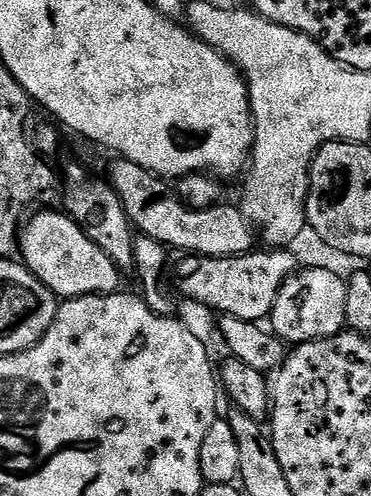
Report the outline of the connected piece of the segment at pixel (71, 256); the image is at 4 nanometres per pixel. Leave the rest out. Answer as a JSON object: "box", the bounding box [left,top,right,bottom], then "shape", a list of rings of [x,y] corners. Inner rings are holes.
{"box":[18,212,121,298],"shape":[[[67,212],[36,213],[23,222],[18,234],[18,253],[25,269],[29,269],[57,298],[85,297],[95,293],[114,293],[121,288],[121,270],[78,227]]]}

